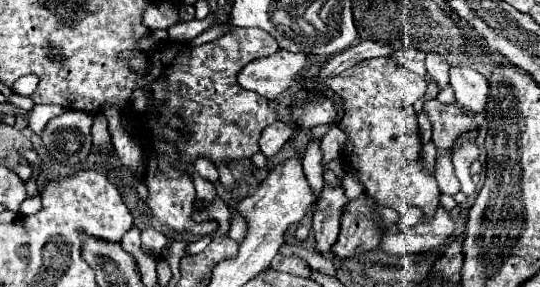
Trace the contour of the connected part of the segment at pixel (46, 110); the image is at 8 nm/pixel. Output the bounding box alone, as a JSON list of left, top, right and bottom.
[30,105,66,137]

